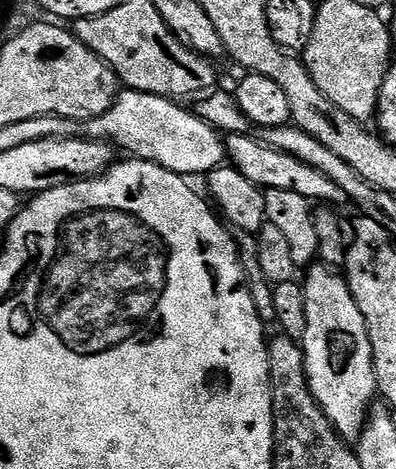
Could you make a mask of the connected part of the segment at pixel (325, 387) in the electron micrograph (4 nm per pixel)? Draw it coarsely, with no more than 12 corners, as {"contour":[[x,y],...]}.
{"contour":[[347,279],[302,280],[304,369],[356,442],[377,399],[372,343]]}

